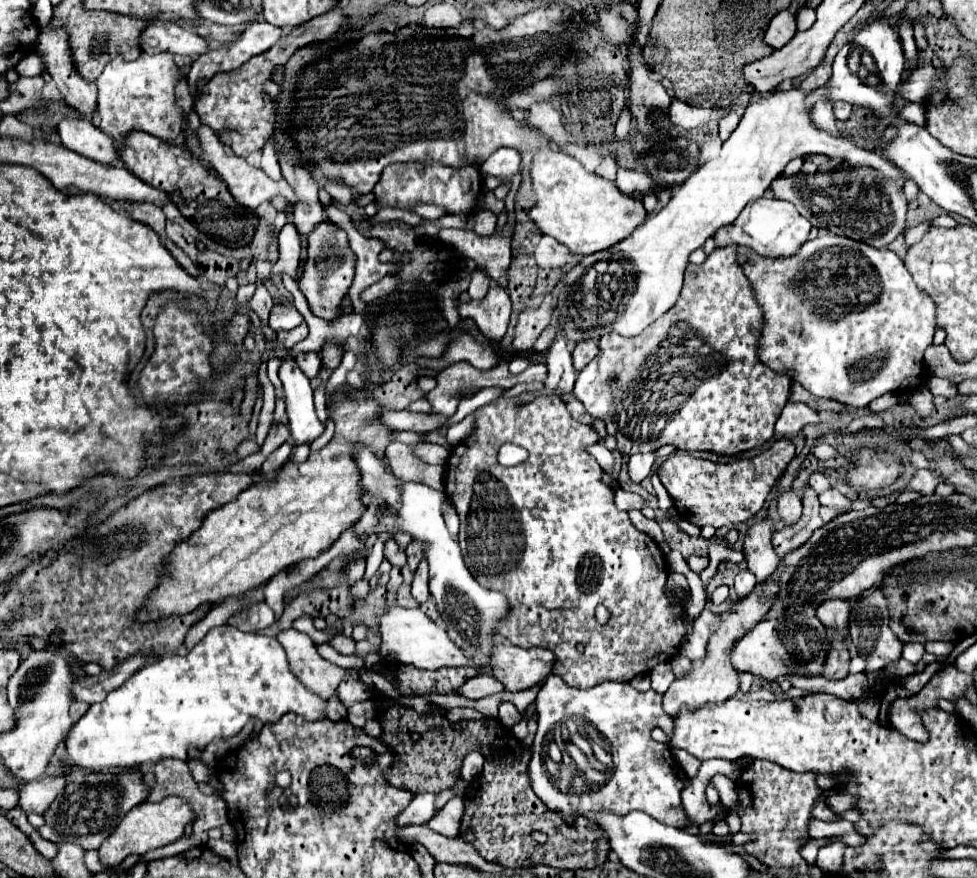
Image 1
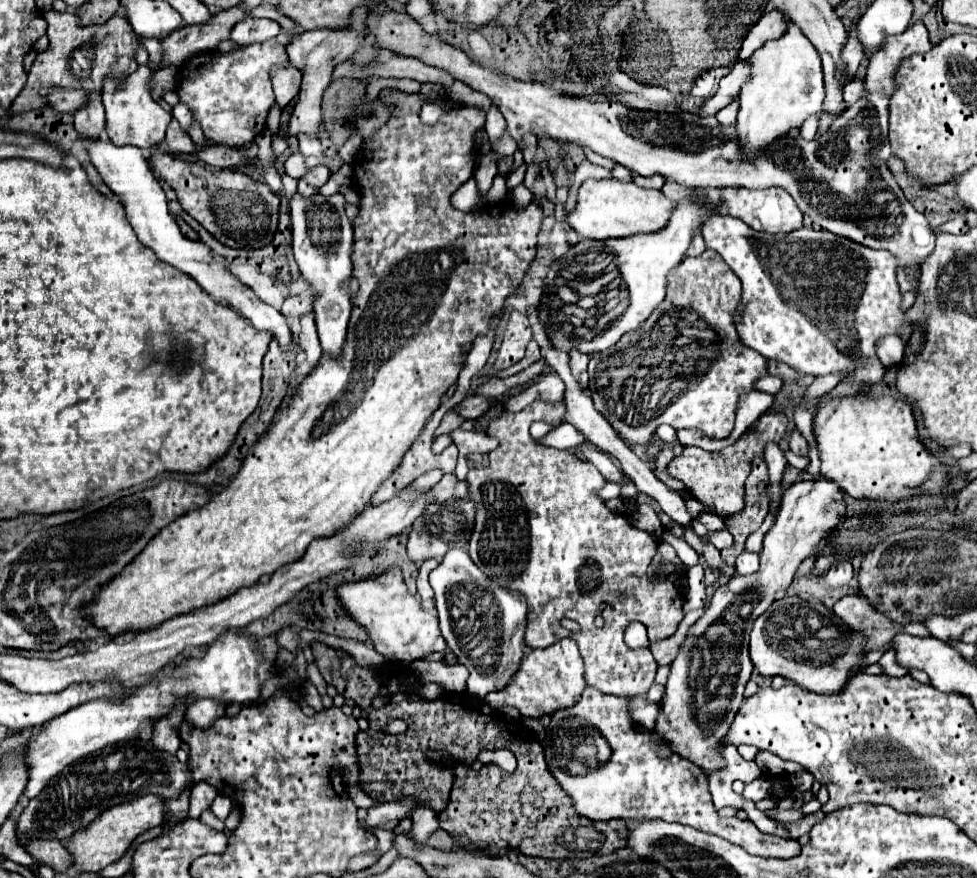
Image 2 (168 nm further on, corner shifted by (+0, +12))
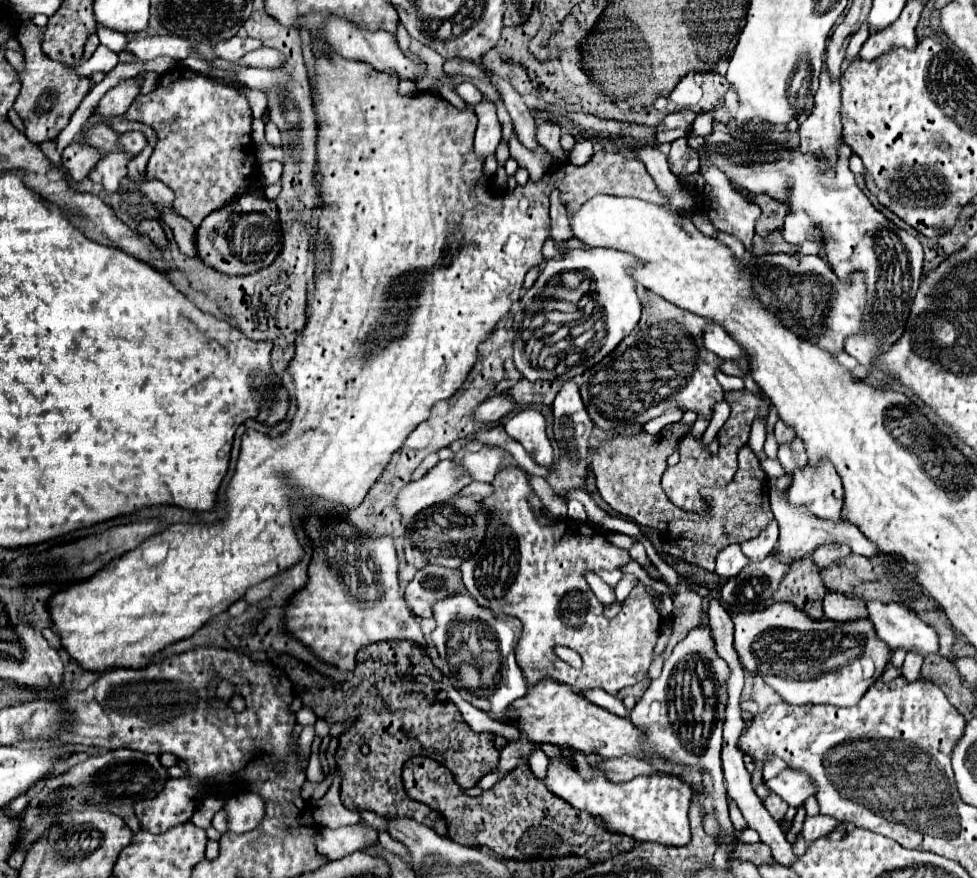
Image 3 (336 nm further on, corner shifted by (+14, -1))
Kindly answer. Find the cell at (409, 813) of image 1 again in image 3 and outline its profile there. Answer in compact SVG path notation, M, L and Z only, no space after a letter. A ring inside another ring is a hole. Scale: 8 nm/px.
M362 824L344 828L320 828L316 834L316 852L328 860L340 860L352 852L364 850L376 842L376 832Z

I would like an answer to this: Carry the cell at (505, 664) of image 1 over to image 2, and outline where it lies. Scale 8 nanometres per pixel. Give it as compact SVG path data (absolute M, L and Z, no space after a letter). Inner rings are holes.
M562 639L544 649L530 649L524 653L518 671L508 681L508 685L500 691L488 693L486 703L492 709L502 709L506 705L516 707L522 715L528 717L542 717L544 713L554 713L556 709L570 707L586 687L584 683L584 665L578 653L578 647L572 639Z

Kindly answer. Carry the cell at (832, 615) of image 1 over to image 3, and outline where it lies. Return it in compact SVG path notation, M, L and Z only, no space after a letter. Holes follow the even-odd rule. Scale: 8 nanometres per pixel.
M820 544L820 546L816 546L812 558L814 558L814 562L816 562L818 568L826 568L832 562L836 562L838 558L848 556L850 552L852 550L850 550L848 544Z

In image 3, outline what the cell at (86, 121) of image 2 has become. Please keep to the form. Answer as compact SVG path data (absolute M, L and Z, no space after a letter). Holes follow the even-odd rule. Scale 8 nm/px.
M72 142L62 152L62 166L68 170L70 178L82 182L90 170L96 166L100 152L94 146L84 146L80 142Z

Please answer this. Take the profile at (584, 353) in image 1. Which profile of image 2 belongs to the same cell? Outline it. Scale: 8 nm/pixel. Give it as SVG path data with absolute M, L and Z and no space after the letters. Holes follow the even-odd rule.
M570 349L570 367L572 367L572 373L578 379L582 389L588 387L588 373L586 373L586 369L588 369L590 357L592 357L590 353L582 353L578 349Z

